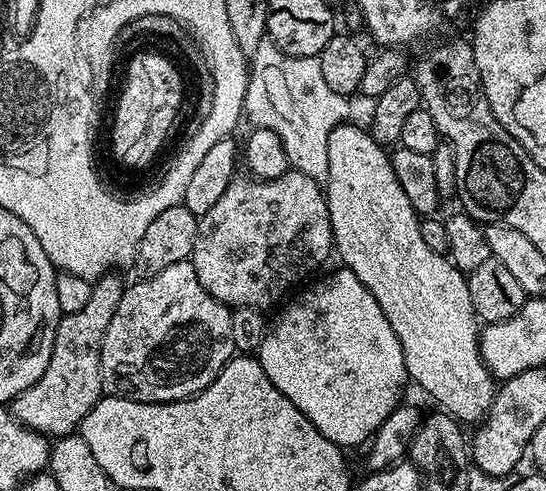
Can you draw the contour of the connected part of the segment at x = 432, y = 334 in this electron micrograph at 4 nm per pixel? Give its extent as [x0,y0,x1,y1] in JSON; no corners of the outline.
[325,123,497,423]

